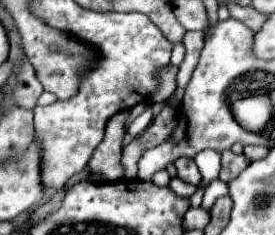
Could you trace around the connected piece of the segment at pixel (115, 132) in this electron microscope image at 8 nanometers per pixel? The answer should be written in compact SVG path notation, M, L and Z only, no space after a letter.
M121 111L107 121L105 137L89 159L91 173L103 175L103 181L121 181L123 179L121 149L123 149L123 131L125 131L127 117L129 117L129 111Z

